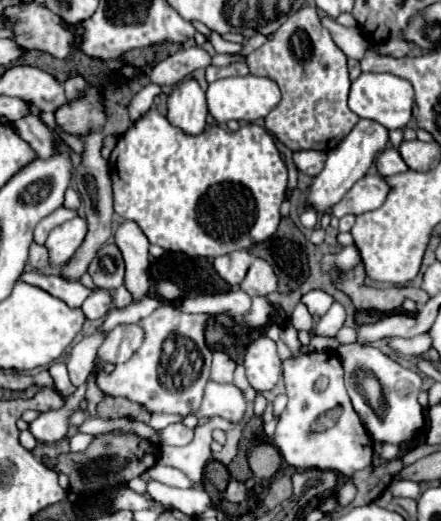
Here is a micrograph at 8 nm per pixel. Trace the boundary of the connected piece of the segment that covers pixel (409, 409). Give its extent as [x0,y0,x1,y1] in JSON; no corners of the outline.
[337,343,425,445]

